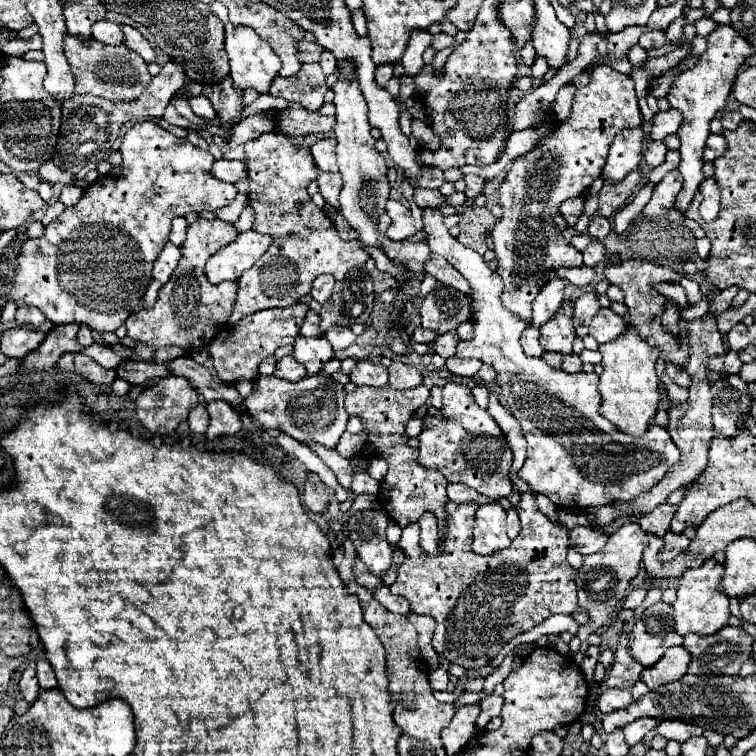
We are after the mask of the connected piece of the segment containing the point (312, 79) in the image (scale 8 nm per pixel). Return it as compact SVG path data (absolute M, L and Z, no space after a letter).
M304 63L294 77L274 77L268 93L286 101L300 103L310 111L318 111L324 103L326 77L318 63Z

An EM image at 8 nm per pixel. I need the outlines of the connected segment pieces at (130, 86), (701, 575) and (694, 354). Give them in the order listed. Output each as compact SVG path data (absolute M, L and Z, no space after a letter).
M68 35L64 39L64 53L74 73L76 93L90 93L110 101L134 101L152 81L144 59L124 45L112 47L96 39L78 39L78 35Z
M706 559L700 567L690 567L684 571L678 583L678 599L672 605L678 635L682 637L688 633L714 635L714 631L720 631L722 627L726 627L730 609L728 609L728 597L720 591L722 575L724 575L724 565L714 559Z
M706 315L702 319L694 319L688 323L688 339L690 339L690 363L686 373L692 377L700 371L700 367L708 367L712 371L722 373L724 369L724 343L722 333L716 329L716 317Z

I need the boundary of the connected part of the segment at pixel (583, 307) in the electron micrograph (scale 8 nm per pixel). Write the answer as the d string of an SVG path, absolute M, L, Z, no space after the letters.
M586 291L576 299L572 319L574 319L574 327L576 327L578 337L588 335L588 323L598 313L598 309L600 309L600 303L598 303L598 295L594 291Z

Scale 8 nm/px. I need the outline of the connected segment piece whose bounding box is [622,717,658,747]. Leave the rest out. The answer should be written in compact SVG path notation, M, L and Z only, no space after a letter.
M642 717L642 719L636 719L636 721L628 723L628 725L624 725L624 727L622 727L622 733L624 733L626 743L628 743L630 747L638 745L638 743L642 741L642 737L644 737L650 729L654 729L654 727L656 727L656 723L658 723L656 719Z

